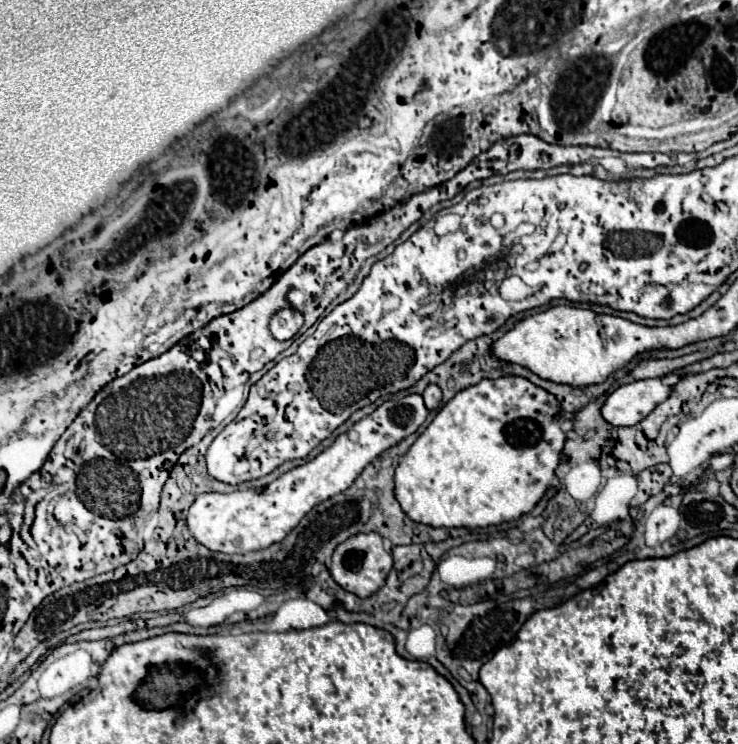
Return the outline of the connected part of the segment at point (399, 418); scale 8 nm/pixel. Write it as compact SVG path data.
M419 394L387 400L375 412L353 424L347 432L339 434L335 442L313 460L295 466L269 486L229 494L199 494L187 512L187 526L203 546L215 552L245 554L251 550L269 548L271 544L281 542L313 506L347 490L371 460L413 434L425 422L427 414L429 410Z

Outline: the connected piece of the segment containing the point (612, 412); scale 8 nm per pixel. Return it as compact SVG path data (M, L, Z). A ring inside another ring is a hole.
M657 378L635 380L611 392L601 406L601 416L613 426L633 426L643 420L659 402L669 396L669 388Z

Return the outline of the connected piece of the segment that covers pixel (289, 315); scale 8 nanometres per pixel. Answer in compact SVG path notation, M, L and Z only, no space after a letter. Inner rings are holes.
M289 306L289 308L281 308L281 312L275 312L271 316L269 330L277 340L289 340L299 332L301 326L303 326L301 312Z

